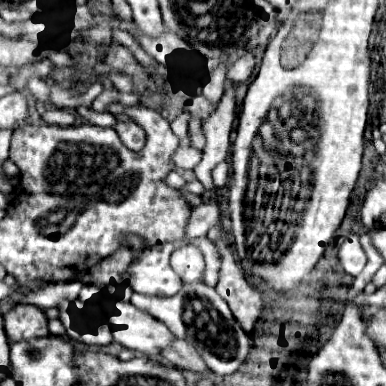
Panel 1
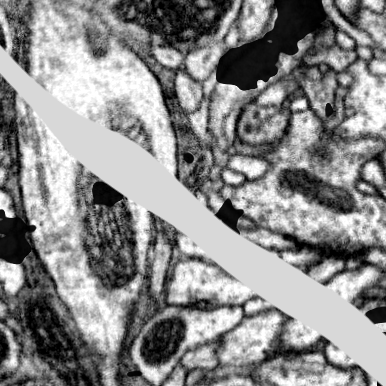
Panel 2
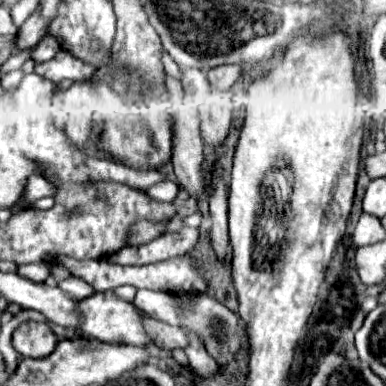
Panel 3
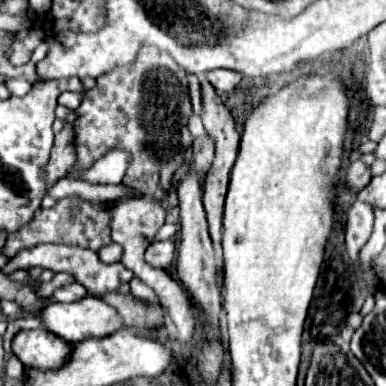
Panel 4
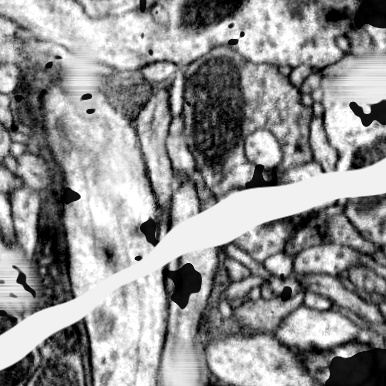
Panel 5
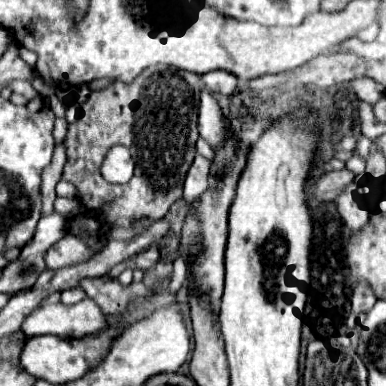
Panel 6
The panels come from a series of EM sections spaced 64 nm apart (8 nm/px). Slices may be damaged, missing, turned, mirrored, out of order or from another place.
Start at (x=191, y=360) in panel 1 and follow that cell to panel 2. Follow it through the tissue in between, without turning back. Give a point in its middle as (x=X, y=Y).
(x=204, y=359)

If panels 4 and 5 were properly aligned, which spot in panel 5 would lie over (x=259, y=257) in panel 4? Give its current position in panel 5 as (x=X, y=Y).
(x=123, y=252)

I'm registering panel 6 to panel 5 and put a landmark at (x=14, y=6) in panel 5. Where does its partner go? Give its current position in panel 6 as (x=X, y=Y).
(x=366, y=15)

